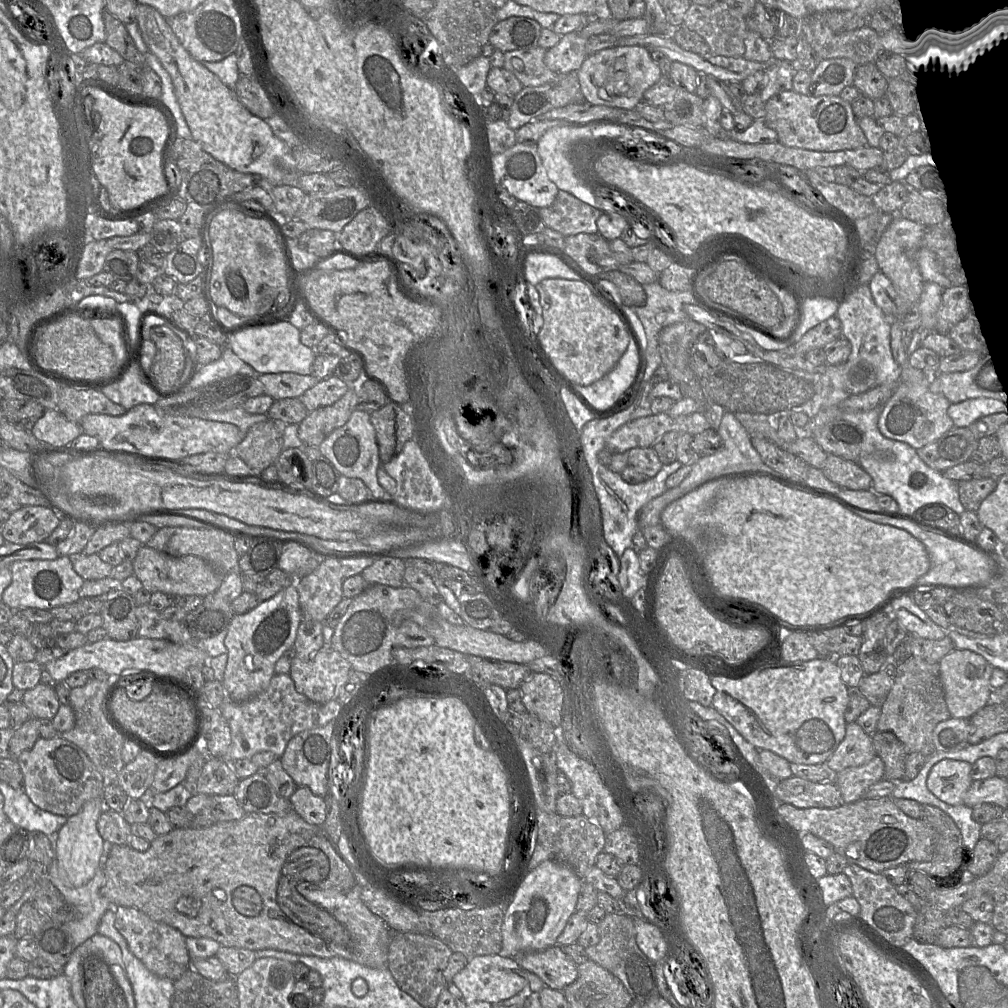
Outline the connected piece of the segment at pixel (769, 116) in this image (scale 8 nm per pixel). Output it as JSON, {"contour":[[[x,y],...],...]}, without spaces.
{"contour":[[[794,90],[781,91],[765,103],[764,122],[777,132],[780,143],[790,147],[832,152],[867,146],[866,136],[858,124],[851,103],[843,100],[840,95],[813,96],[800,94]]]}

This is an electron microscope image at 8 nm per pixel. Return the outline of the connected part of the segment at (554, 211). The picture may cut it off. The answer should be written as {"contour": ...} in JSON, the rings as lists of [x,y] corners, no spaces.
{"contour":[[[559,190],[551,206],[540,208],[546,227],[565,237],[579,233],[598,233],[597,220],[602,213],[600,209],[563,190]]]}

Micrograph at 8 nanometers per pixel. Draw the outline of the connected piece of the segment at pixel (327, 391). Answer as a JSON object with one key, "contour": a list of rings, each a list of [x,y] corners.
{"contour":[[[331,375],[320,380],[300,397],[292,398],[300,398],[308,412],[312,412],[319,407],[328,406],[338,401],[350,386],[339,377]]]}

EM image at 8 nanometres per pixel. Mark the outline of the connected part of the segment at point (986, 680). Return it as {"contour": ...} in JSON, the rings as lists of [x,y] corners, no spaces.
{"contour":[[[955,649],[944,656],[939,664],[945,700],[953,718],[971,719],[989,704],[993,691],[990,679],[994,667],[984,657],[970,650]]]}

